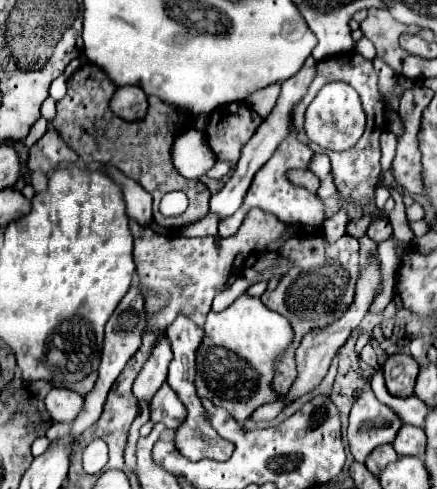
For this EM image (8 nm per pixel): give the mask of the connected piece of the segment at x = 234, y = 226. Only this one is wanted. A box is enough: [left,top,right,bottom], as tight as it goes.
[219,132,323,238]

